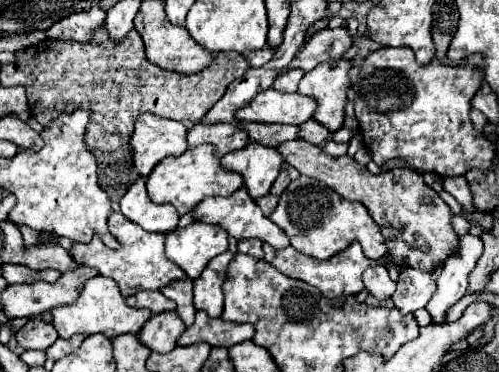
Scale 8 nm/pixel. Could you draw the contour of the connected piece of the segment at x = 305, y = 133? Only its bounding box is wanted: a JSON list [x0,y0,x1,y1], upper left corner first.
[301,119,331,145]

